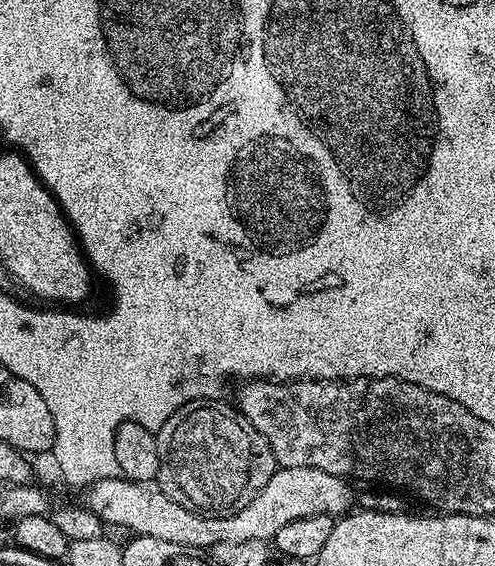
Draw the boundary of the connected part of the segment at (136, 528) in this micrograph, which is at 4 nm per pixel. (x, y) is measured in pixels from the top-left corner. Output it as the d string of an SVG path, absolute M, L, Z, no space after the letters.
M283 467L275 470L268 485L264 485L264 489L260 489L260 493L256 493L256 497L252 497L244 509L216 516L176 505L172 497L158 488L157 482L137 483L115 477L97 479L95 483L89 484L84 491L84 503L96 517L102 519L103 524L128 527L135 536L147 535L160 541L172 541L172 545L212 549L220 541L273 540L280 525L288 525L288 521L300 521L300 517L341 517L351 510L350 502L354 499L349 485L343 476L324 473L324 469Z

